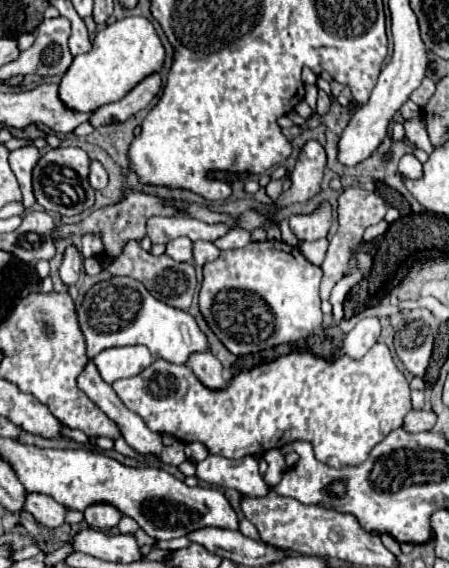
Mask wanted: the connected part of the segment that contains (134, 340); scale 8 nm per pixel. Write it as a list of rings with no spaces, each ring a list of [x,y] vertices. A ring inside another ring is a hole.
[[[111,277],[93,285],[87,291],[77,315],[87,341],[87,355],[97,355],[109,347],[145,345],[151,351],[153,359],[185,365],[191,353],[211,351],[207,335],[199,329],[195,317],[189,311],[181,311],[157,301],[143,287],[143,283],[131,277]]]

